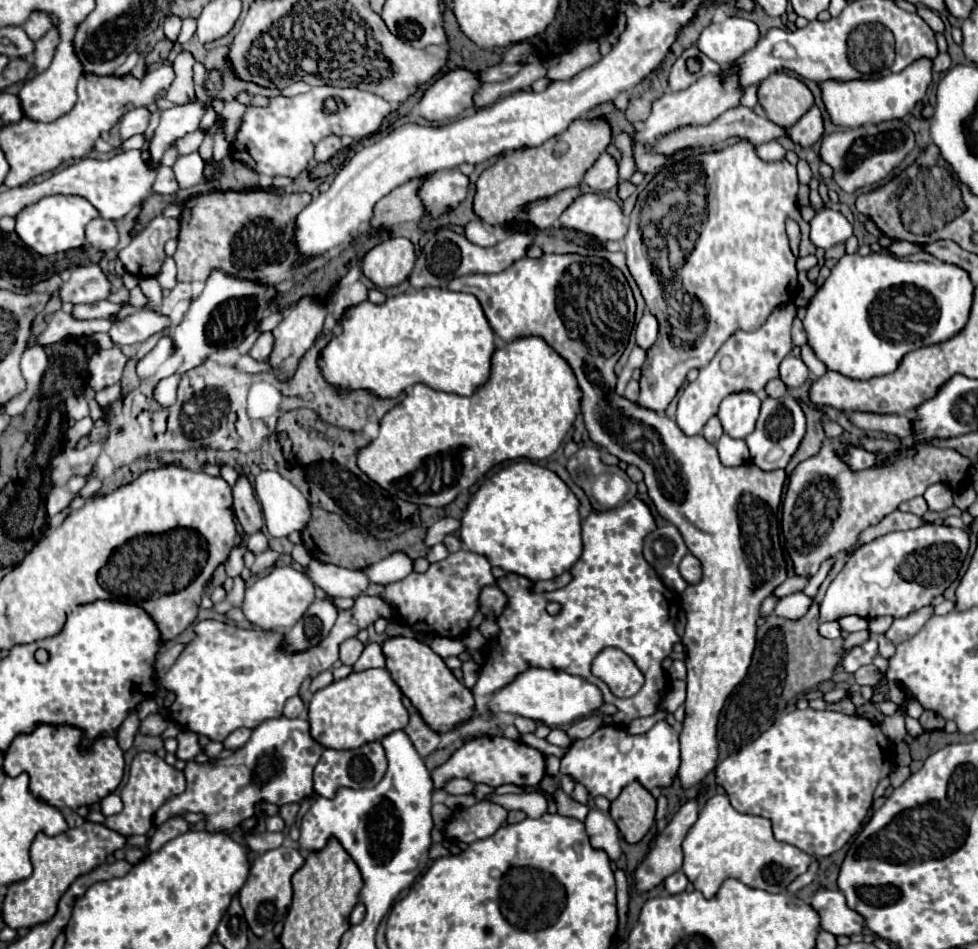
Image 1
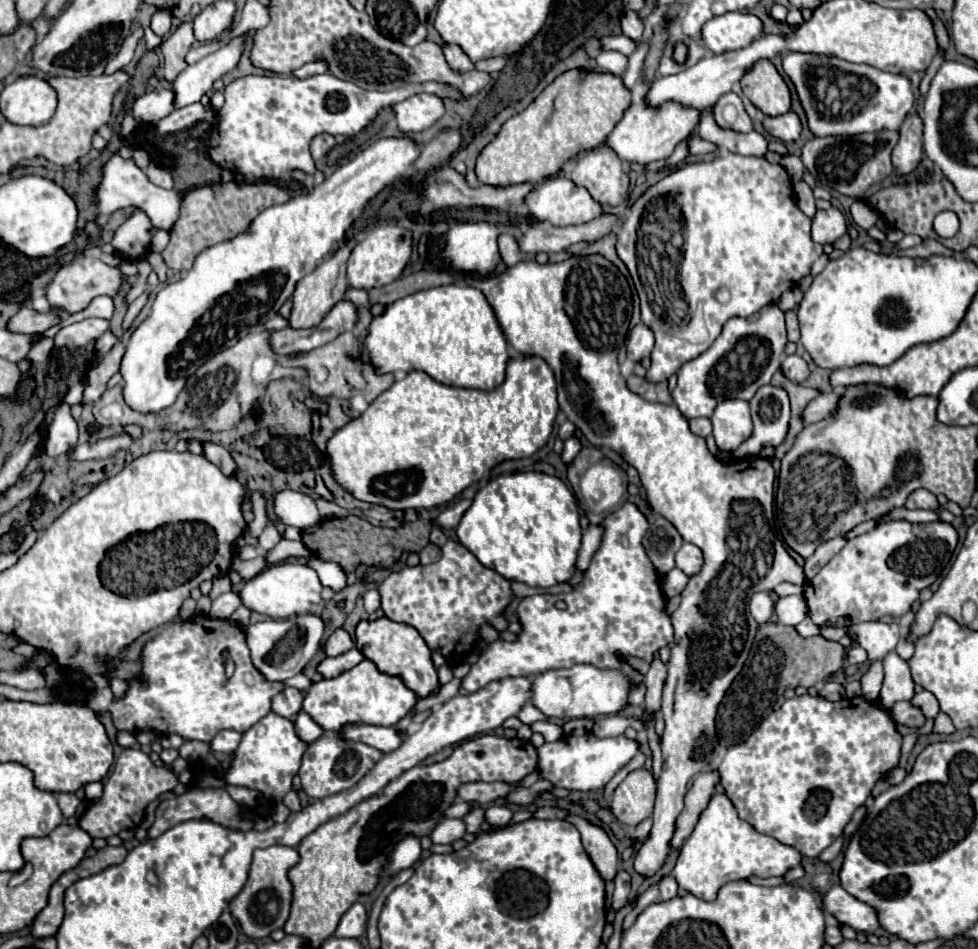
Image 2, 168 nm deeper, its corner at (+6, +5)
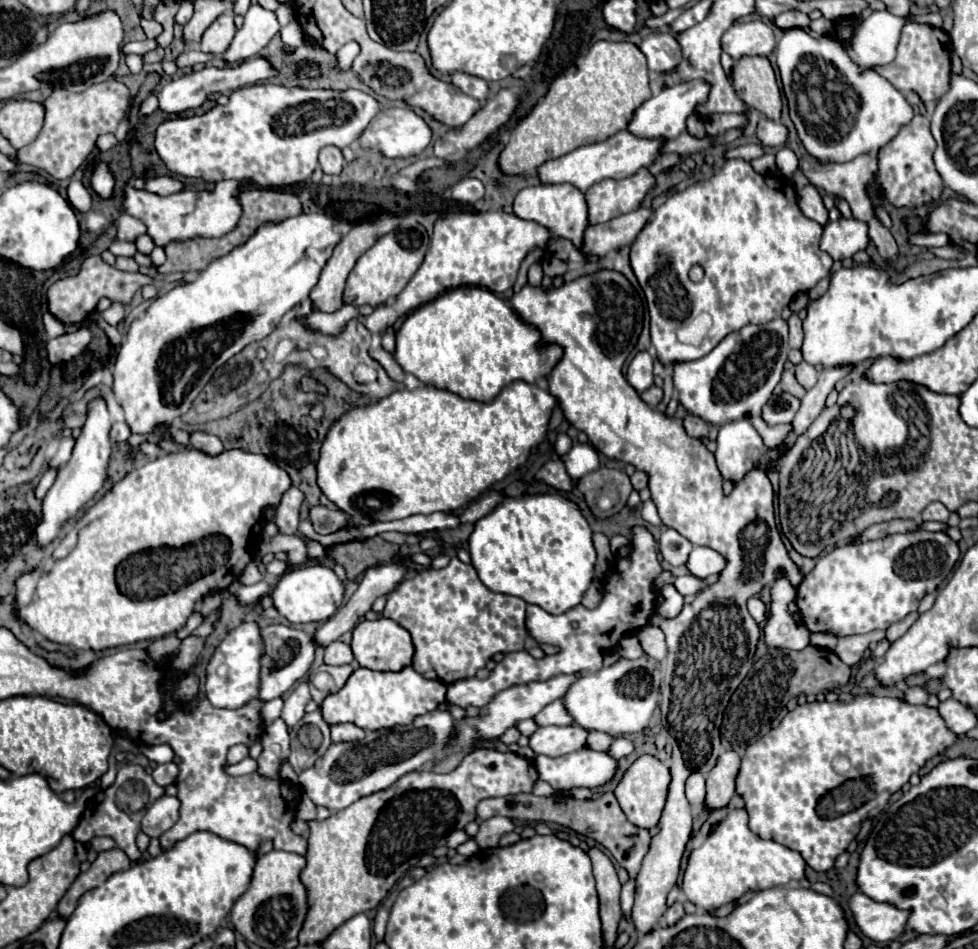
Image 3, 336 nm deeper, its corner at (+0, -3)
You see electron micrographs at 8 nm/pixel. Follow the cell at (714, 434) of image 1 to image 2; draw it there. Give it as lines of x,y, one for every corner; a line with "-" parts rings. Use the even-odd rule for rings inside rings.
694,418
694,420
688,420
690,422
690,430
702,438
710,436
712,434
712,422
710,418

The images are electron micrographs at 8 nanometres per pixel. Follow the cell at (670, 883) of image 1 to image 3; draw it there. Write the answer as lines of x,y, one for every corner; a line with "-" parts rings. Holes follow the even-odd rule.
676,902
676,904
672,904
672,906
666,910
666,914
664,914
666,926
672,926
672,924
676,924
676,922
678,922
682,916
684,916
684,908
682,908
682,902

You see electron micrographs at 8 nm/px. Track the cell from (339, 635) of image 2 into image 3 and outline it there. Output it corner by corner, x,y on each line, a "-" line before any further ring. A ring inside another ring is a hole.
336,640
332,642
326,650
324,650
324,664
332,664
332,666
342,666
342,664
352,664
354,662
354,654
350,650
348,644

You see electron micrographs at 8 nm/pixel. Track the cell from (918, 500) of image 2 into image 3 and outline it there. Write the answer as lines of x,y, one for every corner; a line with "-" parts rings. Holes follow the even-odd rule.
932,502
932,504
928,504
928,506
924,508
924,512
922,512
922,518
924,518
924,520
946,522
948,516
950,516
950,512
948,512
948,508
946,508
942,502

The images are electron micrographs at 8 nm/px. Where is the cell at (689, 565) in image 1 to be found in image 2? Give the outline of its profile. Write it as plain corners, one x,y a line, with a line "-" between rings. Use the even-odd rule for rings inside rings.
684,544
680,550
678,550
678,556
676,556
676,568
680,568
686,576
694,576
700,572
704,564
704,558
702,558
702,552
698,546
694,544

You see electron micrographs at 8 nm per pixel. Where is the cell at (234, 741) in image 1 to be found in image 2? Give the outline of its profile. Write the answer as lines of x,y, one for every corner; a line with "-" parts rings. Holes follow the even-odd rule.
222,730
214,736
214,740
210,742
210,748
212,748
212,752
232,754
238,748
240,738
242,738
242,734
236,732
236,730

